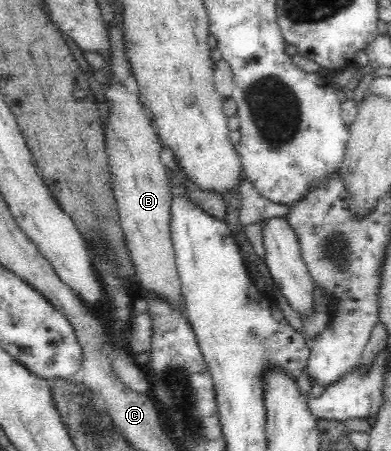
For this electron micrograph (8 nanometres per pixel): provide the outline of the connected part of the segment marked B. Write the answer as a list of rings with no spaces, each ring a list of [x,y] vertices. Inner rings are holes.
[[[114,81],[111,86],[104,86],[104,94],[110,104],[104,135],[113,196],[136,277],[146,292],[186,313],[170,228],[173,201],[170,179],[167,168],[160,161],[162,145],[146,107],[138,101],[138,92]]]

